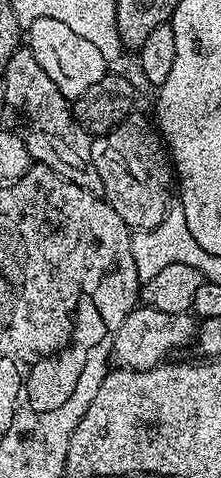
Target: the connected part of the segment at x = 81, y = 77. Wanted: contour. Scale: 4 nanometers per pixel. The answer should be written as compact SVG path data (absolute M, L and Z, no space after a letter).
M43 18L33 20L25 30L25 46L26 49L33 52L33 56L37 56L37 64L41 64L41 68L45 68L49 80L53 80L53 84L57 84L61 96L65 96L69 100L79 98L81 92L85 92L91 85L97 84L97 80L101 80L109 73L100 49L92 41L77 36L77 33L73 32L68 25L61 24L58 20Z

